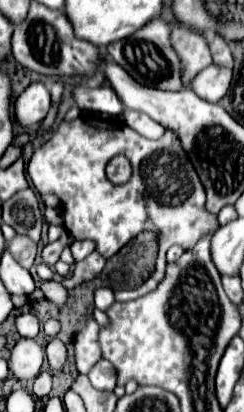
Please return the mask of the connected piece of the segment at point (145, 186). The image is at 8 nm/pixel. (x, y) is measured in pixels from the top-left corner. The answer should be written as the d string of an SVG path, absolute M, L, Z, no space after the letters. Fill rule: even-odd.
M62 120L58 124L58 132L34 150L28 162L28 174L38 192L54 192L60 198L66 230L76 240L92 240L104 258L114 256L126 242L144 230L158 234L160 248L156 270L142 286L128 292L116 292L118 302L136 300L160 284L166 266L166 250L170 246L178 244L188 250L200 240L202 234L218 230L218 222L204 210L204 186L176 132L172 130L166 130L158 140L148 140L116 120ZM118 154L126 156L132 164L132 178L122 186L114 186L104 174L108 160ZM138 202L144 206L146 220L138 218Z

